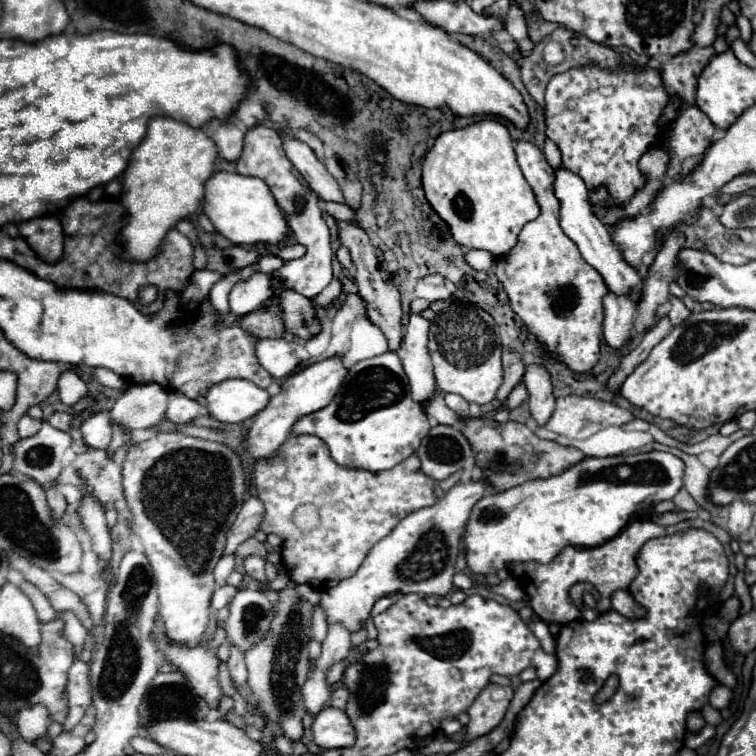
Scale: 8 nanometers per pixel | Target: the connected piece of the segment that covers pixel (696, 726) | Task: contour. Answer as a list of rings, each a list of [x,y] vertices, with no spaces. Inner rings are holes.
[[[692,711],[687,718],[687,730],[691,733],[698,733],[706,724],[704,717],[698,711]]]

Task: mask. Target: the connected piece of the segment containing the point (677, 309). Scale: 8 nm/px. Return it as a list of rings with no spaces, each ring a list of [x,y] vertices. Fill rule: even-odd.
[[[670,295],[668,297],[668,301],[670,301],[670,311],[668,311],[668,317],[670,317],[670,323],[672,325],[678,325],[678,323],[682,323],[688,315],[690,315],[690,311],[686,309],[686,305],[682,303],[682,299],[680,297],[674,297],[674,295]]]

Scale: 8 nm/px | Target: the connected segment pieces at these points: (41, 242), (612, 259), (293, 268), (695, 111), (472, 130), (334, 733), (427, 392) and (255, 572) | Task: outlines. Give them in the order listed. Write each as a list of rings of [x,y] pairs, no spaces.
[[[36,217],[18,225],[20,235],[36,249],[36,255],[42,261],[56,263],[64,253],[64,233],[56,217]]]
[[[560,169],[554,173],[556,181],[554,181],[554,193],[560,199],[560,225],[564,229],[564,233],[578,245],[584,261],[588,265],[592,265],[604,279],[604,283],[608,285],[608,289],[612,293],[616,293],[616,297],[620,297],[620,293],[632,293],[632,299],[638,303],[644,291],[644,277],[640,275],[638,269],[632,269],[632,265],[628,265],[628,261],[624,261],[624,253],[620,253],[620,245],[616,245],[612,241],[610,229],[604,227],[592,213],[590,203],[588,203],[588,187],[584,185],[584,181],[580,181],[580,177],[576,177],[576,173],[568,171],[568,169]]]
[[[256,125],[250,127],[244,135],[244,153],[236,163],[236,169],[240,175],[250,175],[250,177],[260,177],[266,181],[270,191],[274,193],[278,205],[282,207],[286,221],[296,235],[298,243],[306,245],[306,255],[302,259],[292,259],[288,261],[280,271],[274,273],[274,277],[282,279],[282,283],[306,297],[316,297],[330,281],[332,281],[332,249],[330,249],[330,231],[328,225],[322,217],[322,211],[318,207],[318,197],[312,193],[308,183],[296,173],[296,167],[288,161],[284,153],[284,143],[280,141],[278,131]]]
[[[698,107],[684,109],[666,131],[664,145],[672,153],[668,177],[674,179],[682,169],[682,161],[686,161],[688,157],[702,157],[712,145],[714,133],[716,127]]]
[[[480,121],[472,123],[466,129],[454,129],[442,133],[436,139],[434,147],[424,157],[422,187],[432,209],[450,227],[454,241],[466,249],[490,251],[494,261],[500,261],[500,257],[504,257],[504,253],[508,253],[508,249],[516,245],[520,229],[528,221],[534,221],[540,215],[540,205],[536,205],[536,195],[532,193],[532,187],[524,179],[516,163],[512,137],[506,125],[502,125],[500,121]]]
[[[324,707],[312,723],[314,741],[322,749],[344,749],[356,743],[356,731],[342,709]]]
[[[420,313],[410,317],[408,323],[408,333],[404,341],[404,351],[402,363],[404,371],[410,379],[410,389],[412,389],[412,399],[420,405],[428,405],[432,397],[438,393],[436,387],[436,377],[432,371],[432,359],[428,355],[428,327],[430,321],[420,317]]]
[[[250,555],[250,557],[244,559],[244,571],[246,571],[252,579],[256,579],[256,581],[260,581],[260,583],[266,583],[266,581],[268,581],[266,575],[264,575],[264,567],[266,567],[266,561],[264,561],[262,557],[258,557],[258,555]]]

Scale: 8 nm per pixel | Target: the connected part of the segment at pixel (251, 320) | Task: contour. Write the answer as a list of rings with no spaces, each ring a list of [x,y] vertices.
[[[266,301],[258,311],[248,313],[242,327],[256,337],[284,337],[280,309],[272,301]]]

